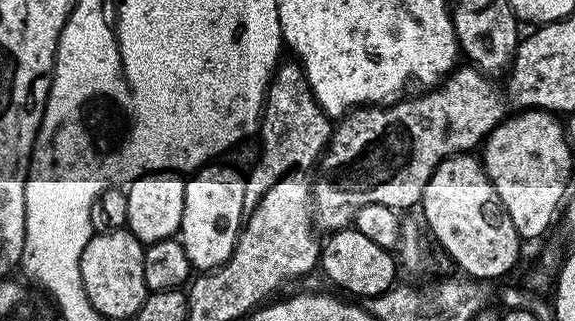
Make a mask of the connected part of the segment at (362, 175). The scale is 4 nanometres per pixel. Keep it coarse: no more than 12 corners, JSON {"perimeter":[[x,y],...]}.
{"perimeter":[[463,64],[420,98],[338,119],[314,225],[418,207],[436,168],[499,125]]}

